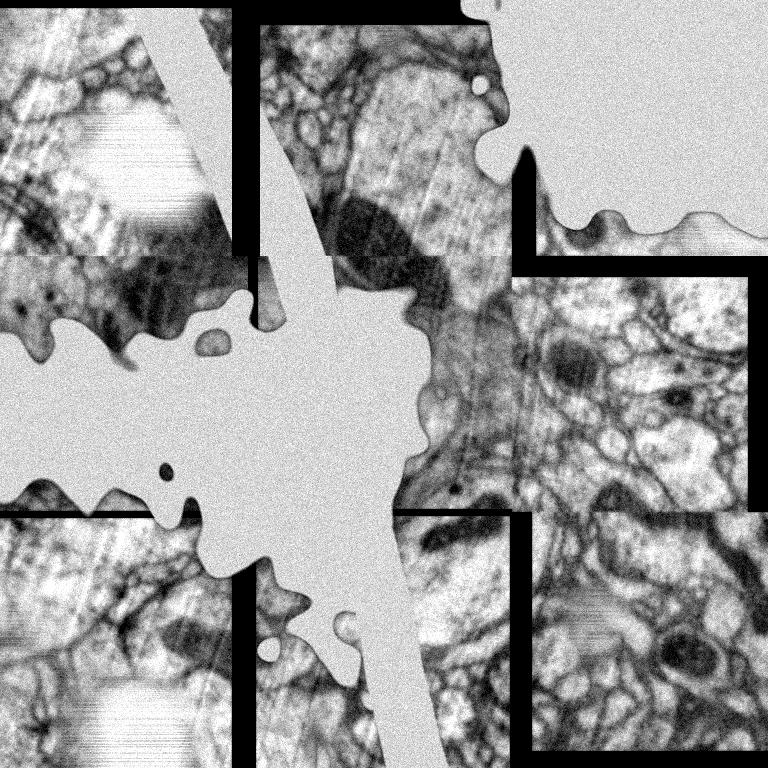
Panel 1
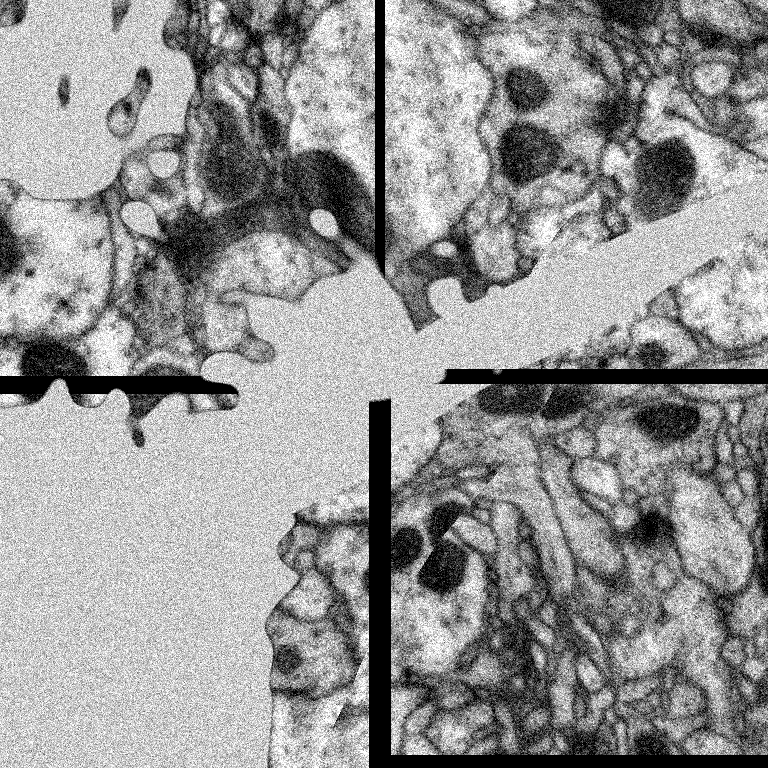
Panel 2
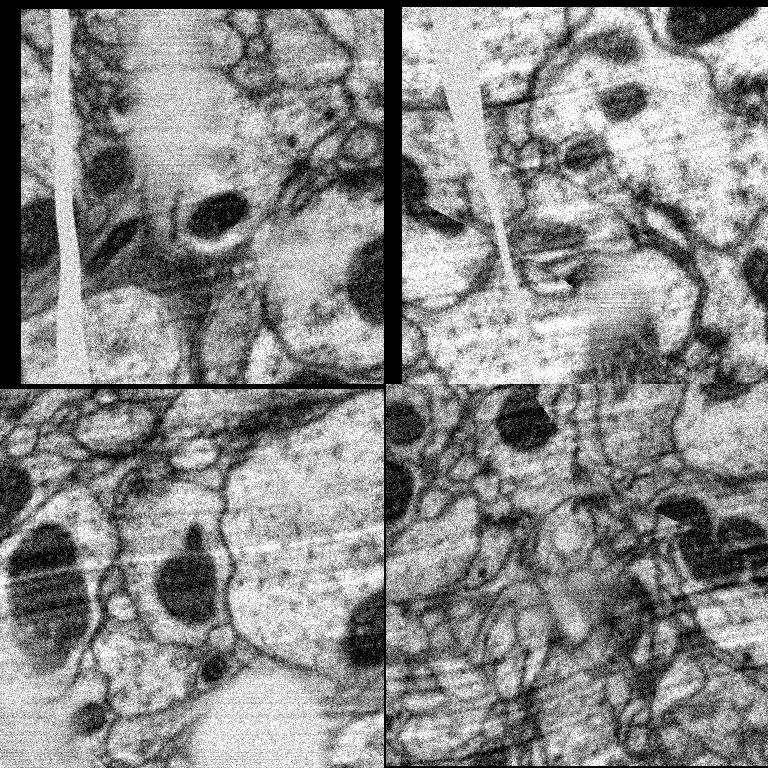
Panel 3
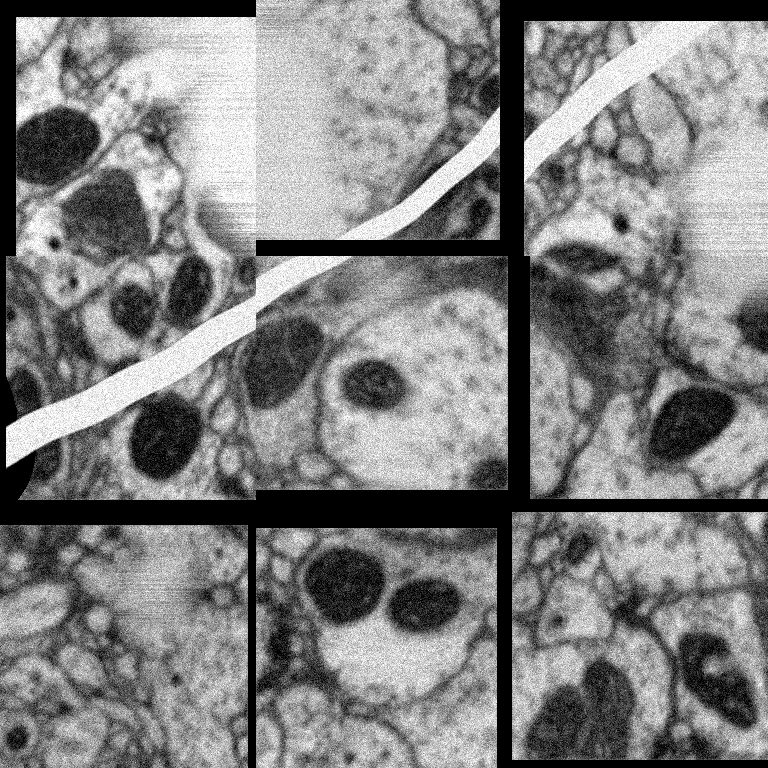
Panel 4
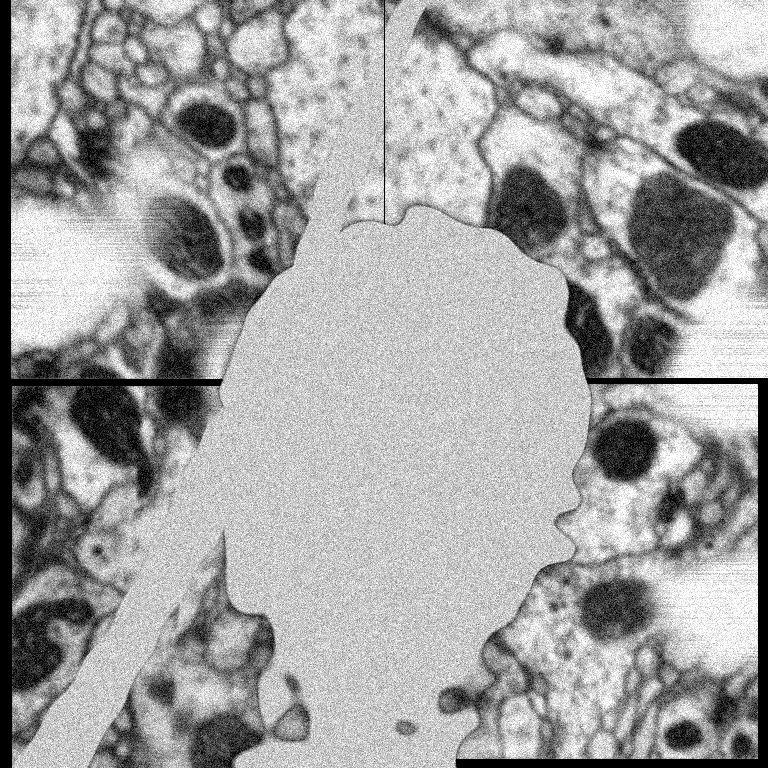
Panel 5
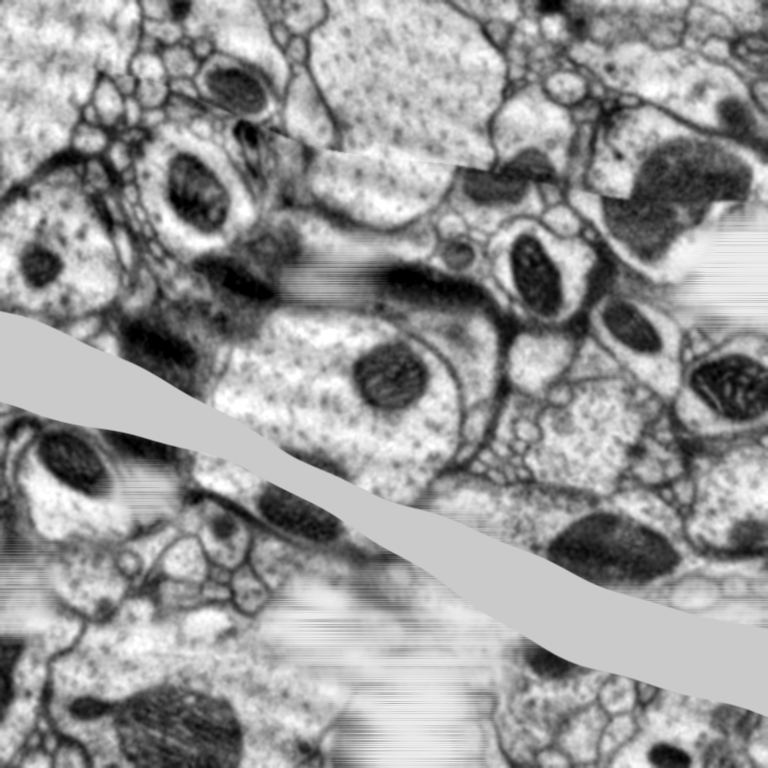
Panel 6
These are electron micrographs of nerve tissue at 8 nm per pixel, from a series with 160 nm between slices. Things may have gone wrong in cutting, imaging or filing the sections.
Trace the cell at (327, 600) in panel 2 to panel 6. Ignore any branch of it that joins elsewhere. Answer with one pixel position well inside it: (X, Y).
(248, 594)

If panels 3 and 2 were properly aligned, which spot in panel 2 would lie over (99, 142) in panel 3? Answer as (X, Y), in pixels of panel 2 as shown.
(273, 111)

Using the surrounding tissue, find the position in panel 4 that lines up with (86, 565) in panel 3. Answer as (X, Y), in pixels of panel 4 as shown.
(137, 200)

